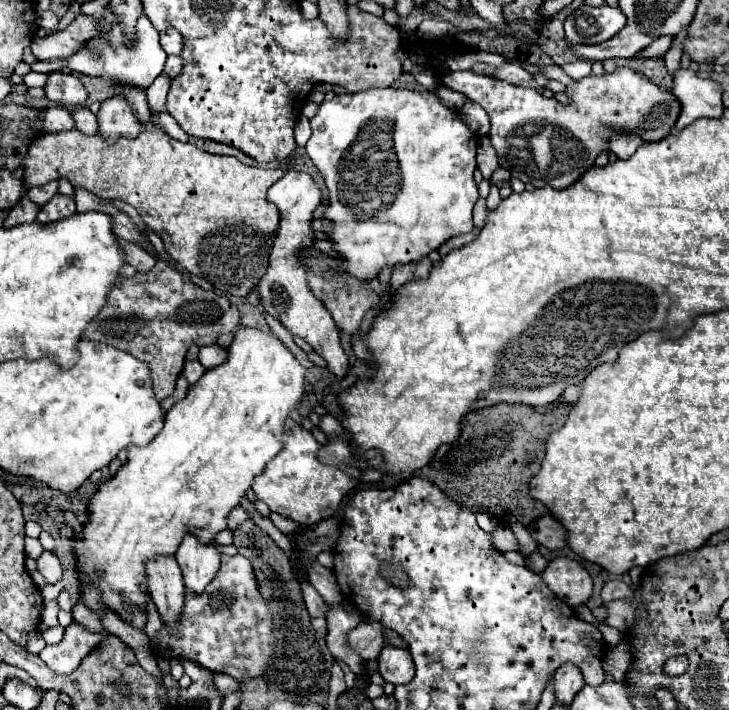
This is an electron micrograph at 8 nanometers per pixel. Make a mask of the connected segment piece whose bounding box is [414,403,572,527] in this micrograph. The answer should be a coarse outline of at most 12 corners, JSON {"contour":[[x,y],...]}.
{"contour":[[572,405],[470,413],[430,479],[474,513],[528,527],[548,435]]}

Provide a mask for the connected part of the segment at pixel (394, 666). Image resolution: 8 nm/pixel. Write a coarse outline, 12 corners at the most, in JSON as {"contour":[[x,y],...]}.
{"contour":[[384,647],[380,675],[392,685],[410,683],[408,649]]}

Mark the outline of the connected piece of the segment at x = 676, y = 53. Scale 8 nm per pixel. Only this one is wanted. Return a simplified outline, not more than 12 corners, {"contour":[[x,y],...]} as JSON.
{"contour":[[686,29],[674,39],[672,49],[664,55],[670,75],[678,71]]}

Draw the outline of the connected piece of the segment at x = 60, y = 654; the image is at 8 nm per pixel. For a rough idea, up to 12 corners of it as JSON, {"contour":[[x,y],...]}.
{"contour":[[72,623],[58,645],[40,659],[58,675],[70,675],[106,637]]}

